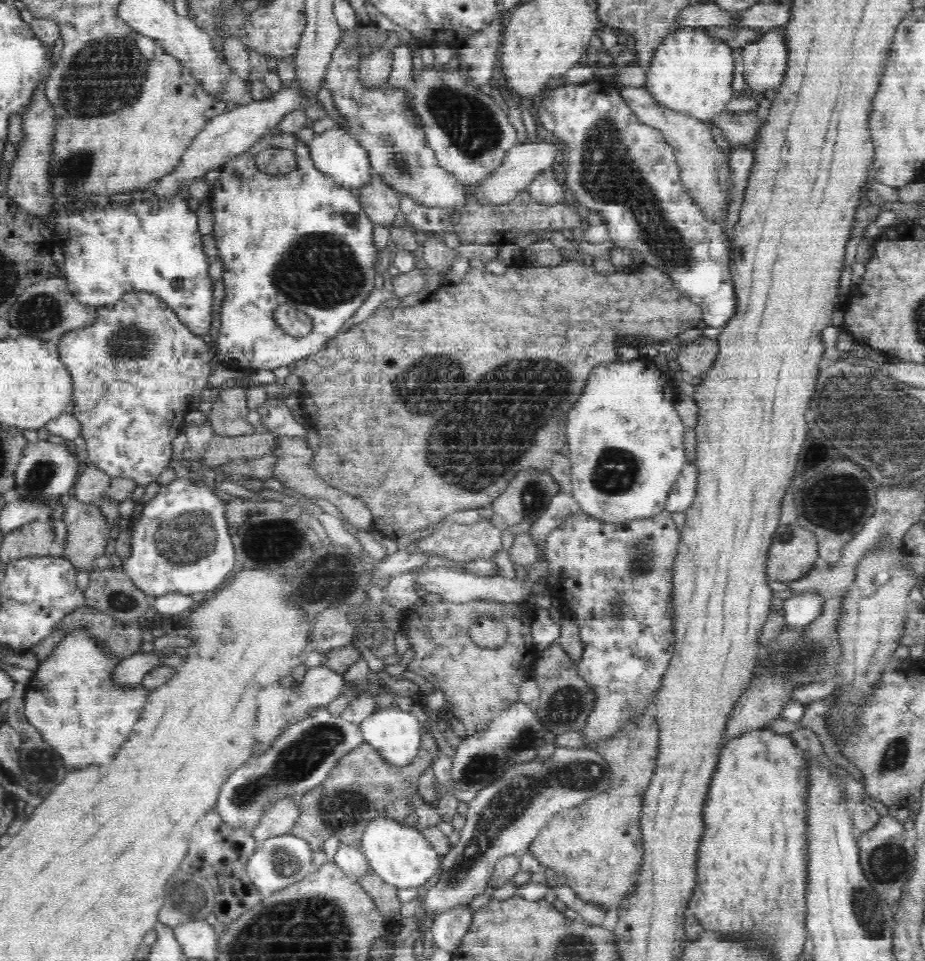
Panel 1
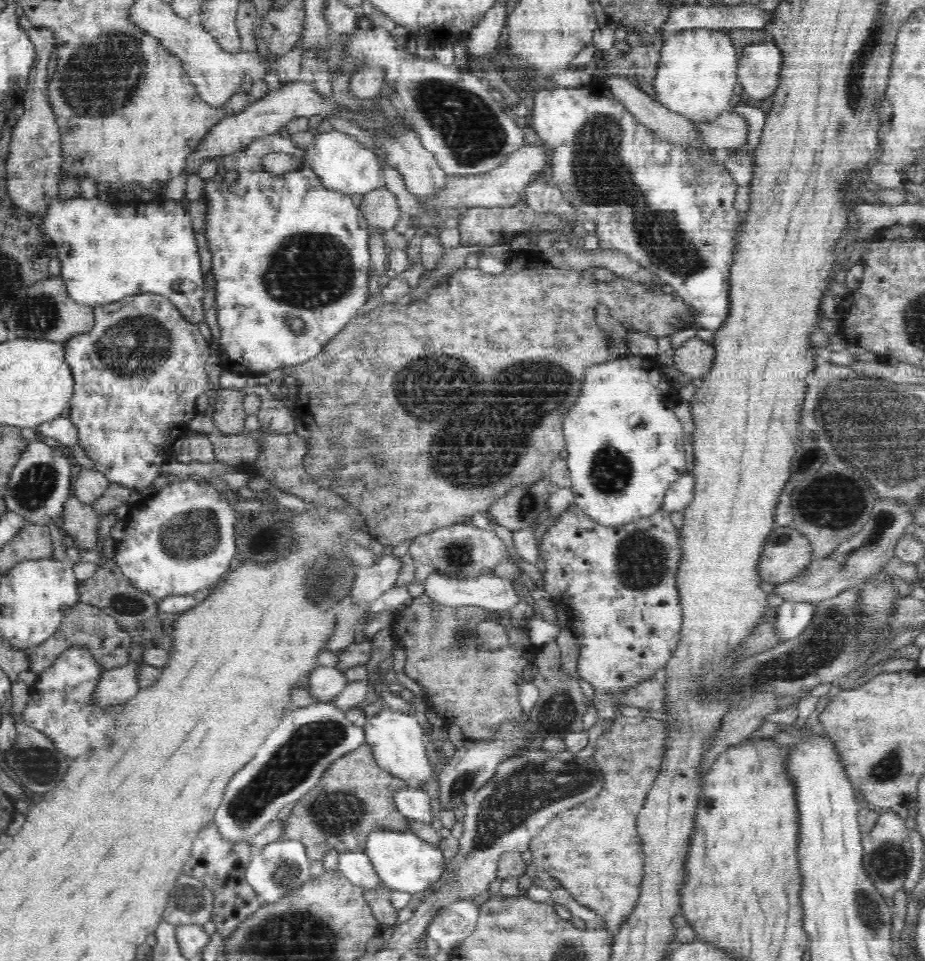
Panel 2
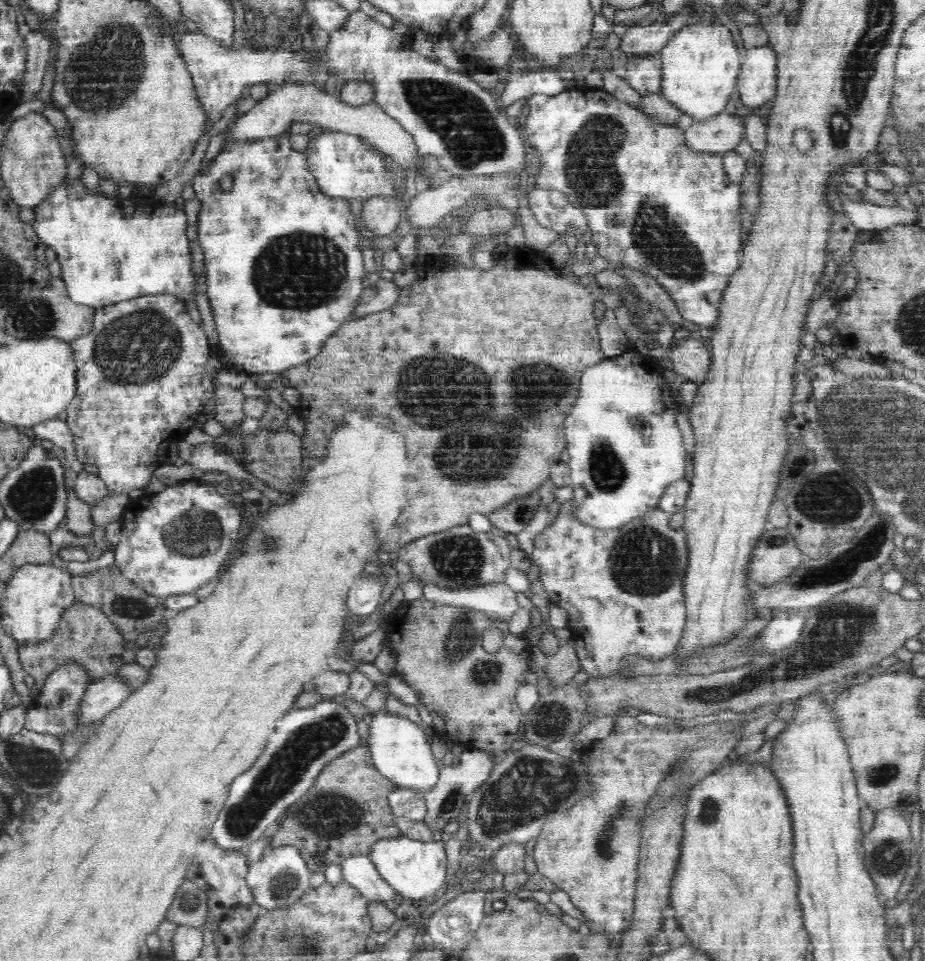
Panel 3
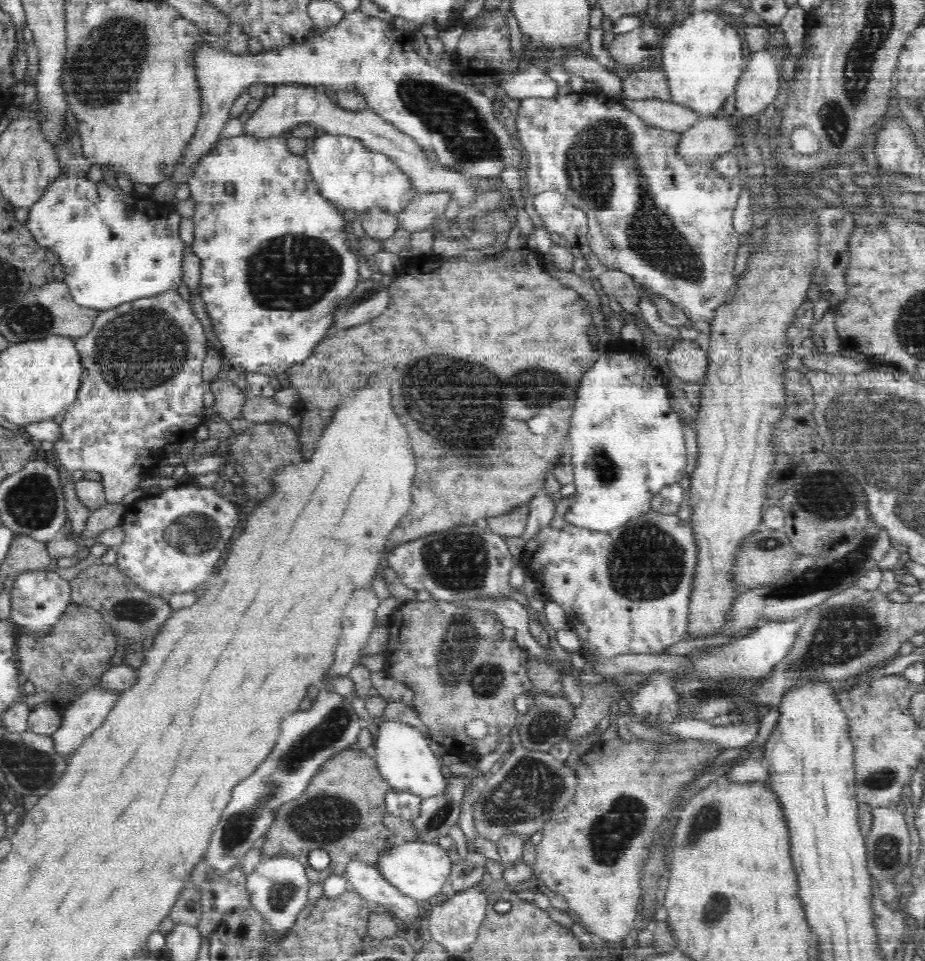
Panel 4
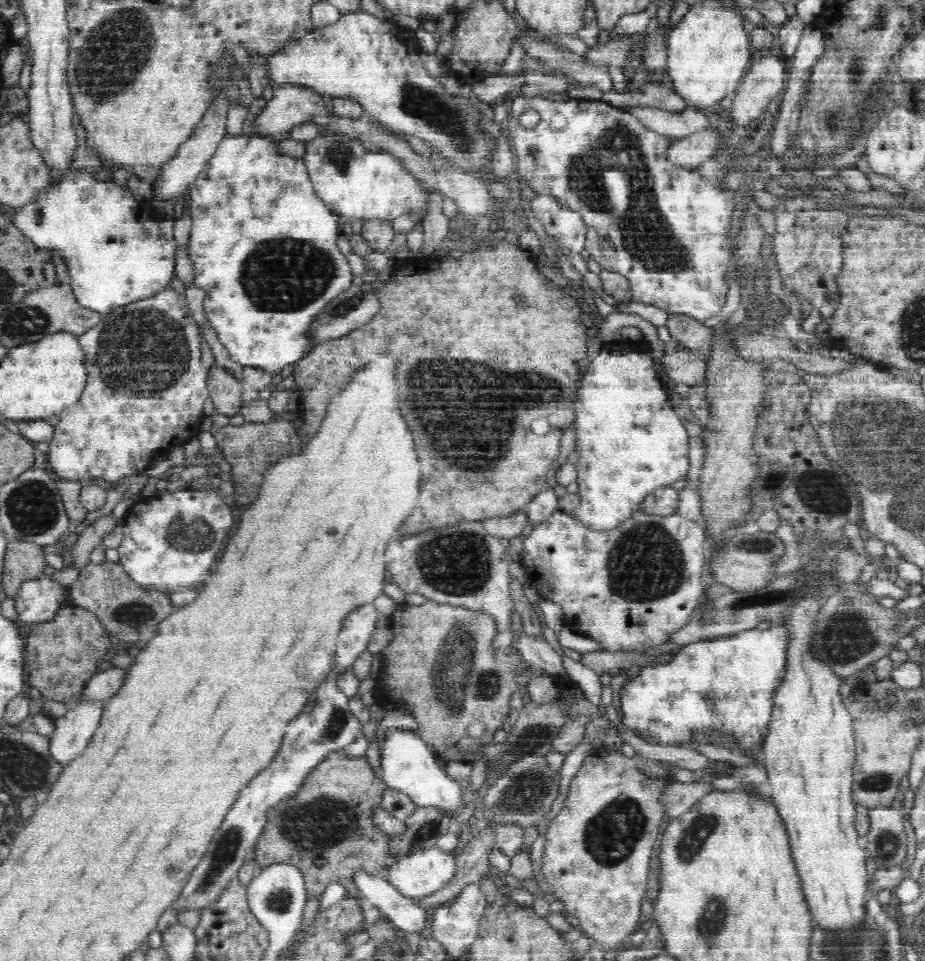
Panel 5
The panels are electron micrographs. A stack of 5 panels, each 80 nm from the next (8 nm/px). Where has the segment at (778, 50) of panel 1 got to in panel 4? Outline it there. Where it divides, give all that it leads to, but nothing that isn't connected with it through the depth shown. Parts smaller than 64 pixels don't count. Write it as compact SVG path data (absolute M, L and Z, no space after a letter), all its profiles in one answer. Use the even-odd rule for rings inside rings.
M770 49L748 52L744 72L739 76L735 90L735 107L729 110L733 117L758 115L768 104L772 104L778 99L780 88L780 69L778 68L778 61Z

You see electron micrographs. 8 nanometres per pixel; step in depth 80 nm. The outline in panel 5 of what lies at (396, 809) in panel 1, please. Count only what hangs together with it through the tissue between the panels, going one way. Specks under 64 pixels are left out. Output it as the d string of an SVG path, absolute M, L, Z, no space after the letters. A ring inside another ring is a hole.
M336 751L331 753L332 756L327 756L324 764L320 764L320 768L316 768L316 772L312 772L308 780L304 780L304 788L296 792L296 796L276 803L276 808L268 812L268 824L259 836L260 840L257 840L250 857L257 864L258 870L276 862L293 864L300 869L304 877L307 900L310 898L321 900L326 886L331 882L342 884L346 890L346 896L357 896L362 899L362 893L354 884L354 874L361 870L376 876L384 873L386 866L393 862L389 856L391 835L382 832L374 823L374 808L381 804L384 790L388 786L382 782L382 778L378 778L378 774L372 772L366 758L364 760L348 758L348 755L342 756L342 754L336 754ZM316 858L322 858L324 864L318 867L314 863Z

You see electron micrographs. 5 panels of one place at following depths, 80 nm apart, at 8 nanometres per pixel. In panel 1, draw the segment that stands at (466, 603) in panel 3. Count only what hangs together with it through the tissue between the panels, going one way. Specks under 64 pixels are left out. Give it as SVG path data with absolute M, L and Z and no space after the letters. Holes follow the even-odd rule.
M537 559L534 564L527 566L526 569L527 576L525 577L525 582L522 582L518 578L507 580L499 574L494 576L480 576L476 573L465 573L460 568L437 566L419 570L418 575L414 578L414 587L421 592L439 594L443 600L450 600L454 604L462 604L462 602L468 600L487 600L496 604L508 604L508 602L521 604L532 594L531 587L536 580L538 578L546 579L549 566L546 561Z

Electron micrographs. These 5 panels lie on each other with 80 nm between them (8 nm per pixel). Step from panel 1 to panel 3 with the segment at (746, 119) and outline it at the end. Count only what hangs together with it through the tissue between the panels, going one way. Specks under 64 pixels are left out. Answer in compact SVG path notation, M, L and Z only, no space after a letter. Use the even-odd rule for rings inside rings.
M724 112L710 119L689 122L683 131L688 148L696 152L725 153L735 149L745 133L739 112Z

